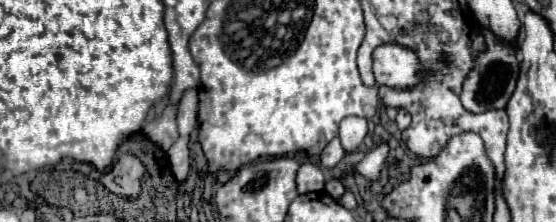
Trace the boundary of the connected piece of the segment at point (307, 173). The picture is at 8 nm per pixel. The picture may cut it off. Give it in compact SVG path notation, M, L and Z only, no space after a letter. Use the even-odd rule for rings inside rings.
M302 164L296 176L296 184L298 184L298 192L300 194L308 194L308 192L320 192L324 190L324 174L318 166L314 164Z

